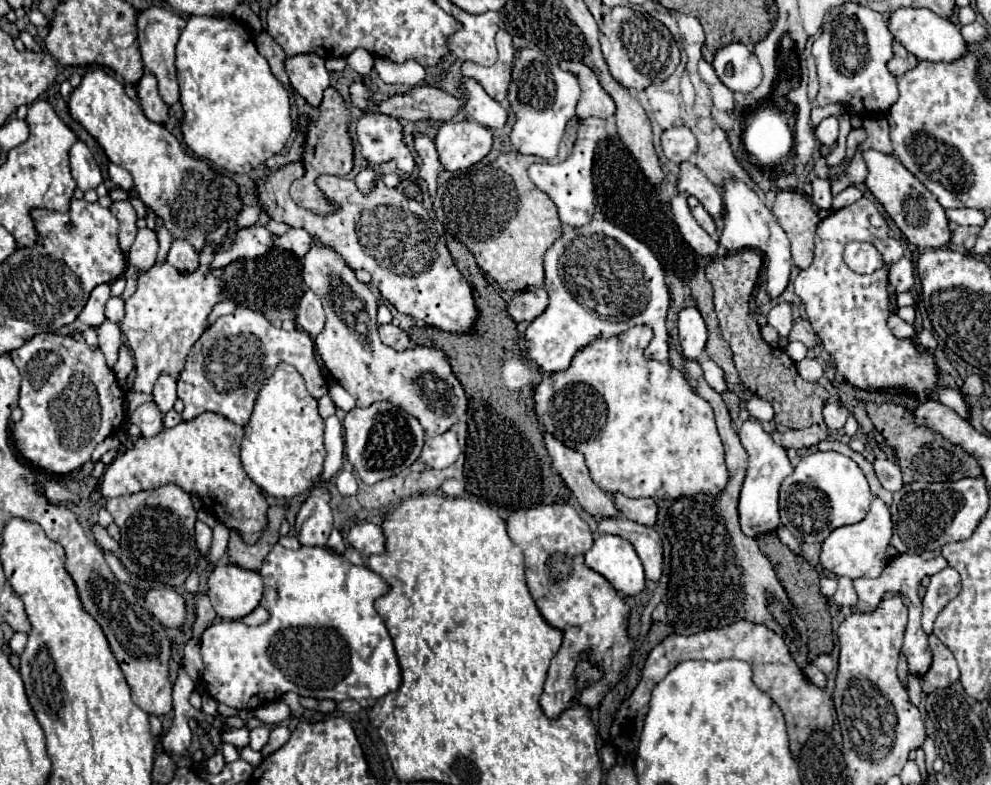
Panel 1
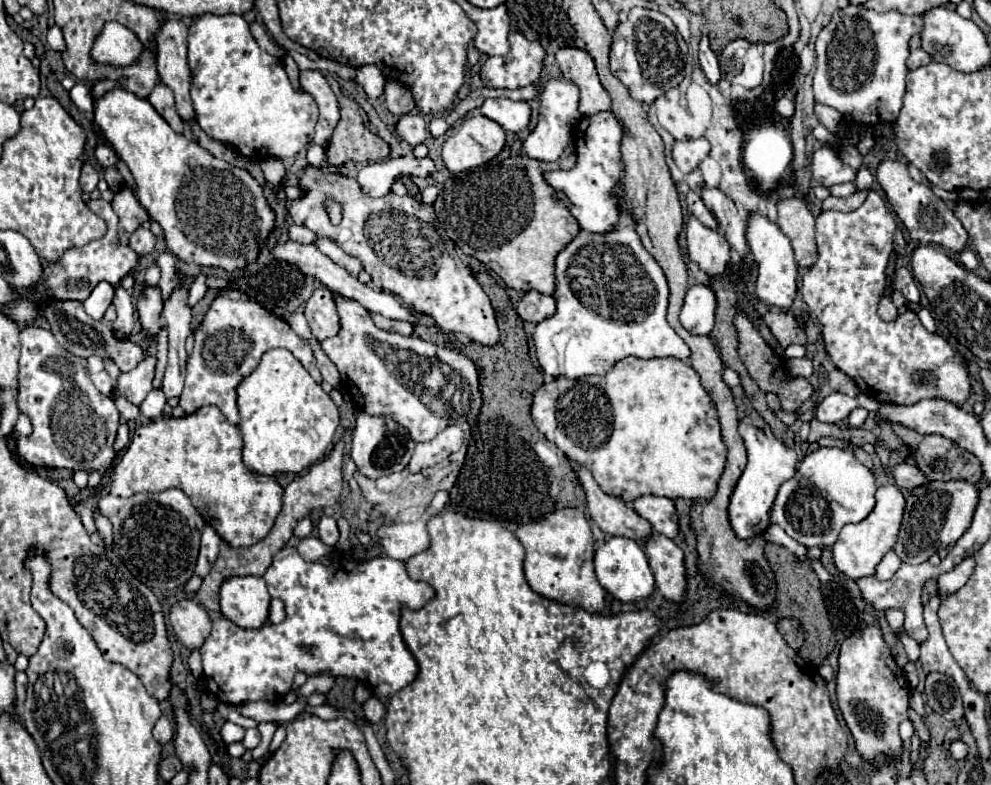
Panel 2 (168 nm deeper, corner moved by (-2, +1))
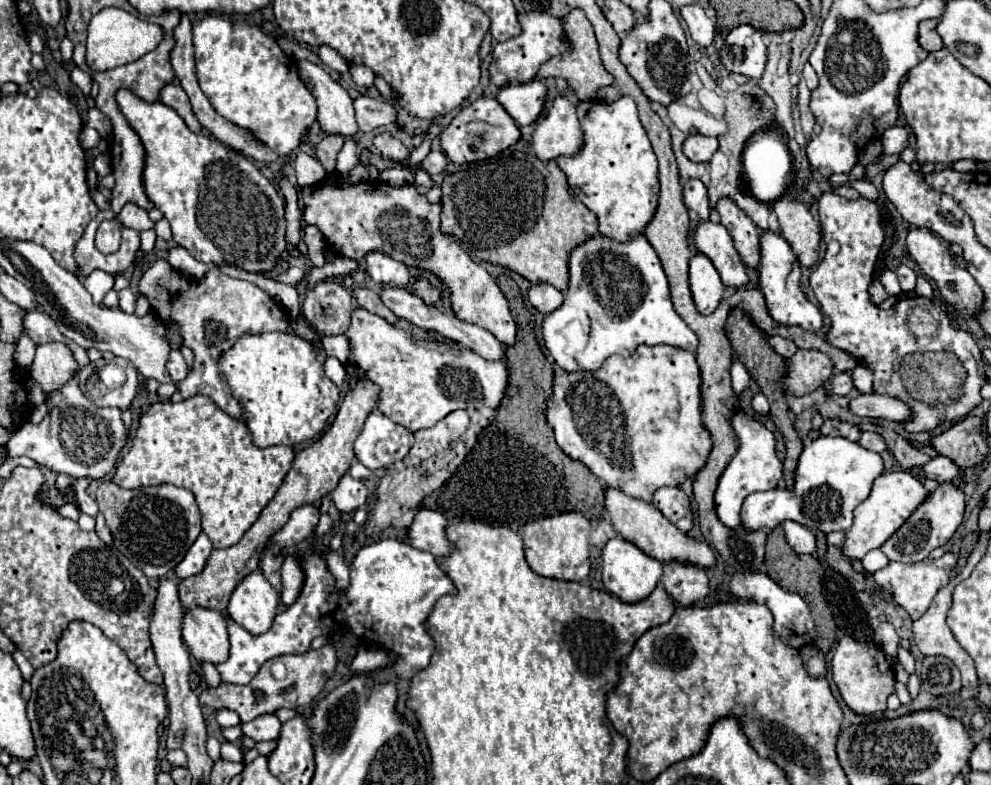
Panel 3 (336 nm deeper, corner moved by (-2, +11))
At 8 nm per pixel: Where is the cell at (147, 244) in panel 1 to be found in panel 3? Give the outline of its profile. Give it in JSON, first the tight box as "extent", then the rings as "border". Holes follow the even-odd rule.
{"extent":[119,203,153,231],"border":[[[133,203],[125,205],[119,213],[121,217],[121,223],[129,229],[135,229],[135,231],[147,231],[147,229],[153,229],[153,221],[149,219],[147,211],[141,209],[141,207],[135,207]]]}

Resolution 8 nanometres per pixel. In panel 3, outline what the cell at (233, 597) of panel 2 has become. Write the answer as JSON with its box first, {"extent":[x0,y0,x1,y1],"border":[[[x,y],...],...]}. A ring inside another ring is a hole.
{"extent":[227,571,279,635],"border":[[[257,571],[249,573],[231,593],[227,613],[253,635],[267,631],[279,607],[279,593]]]}

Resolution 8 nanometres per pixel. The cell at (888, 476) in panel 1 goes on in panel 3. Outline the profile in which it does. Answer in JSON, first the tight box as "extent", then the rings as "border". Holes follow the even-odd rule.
{"extent":[923,457,963,483],"border":[[[933,457],[931,461],[927,461],[923,467],[923,475],[927,479],[933,479],[937,483],[945,483],[945,481],[955,481],[961,477],[963,469],[955,467],[955,463],[951,463],[951,459],[947,457]]]}

